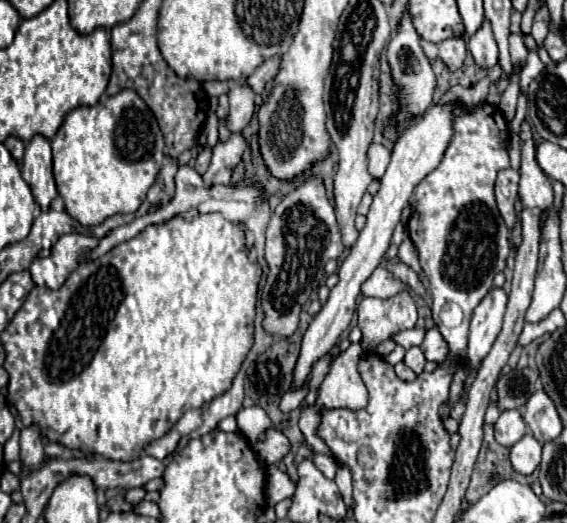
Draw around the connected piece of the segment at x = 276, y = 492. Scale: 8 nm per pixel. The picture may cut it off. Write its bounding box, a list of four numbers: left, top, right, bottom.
[266,465,296,507]

